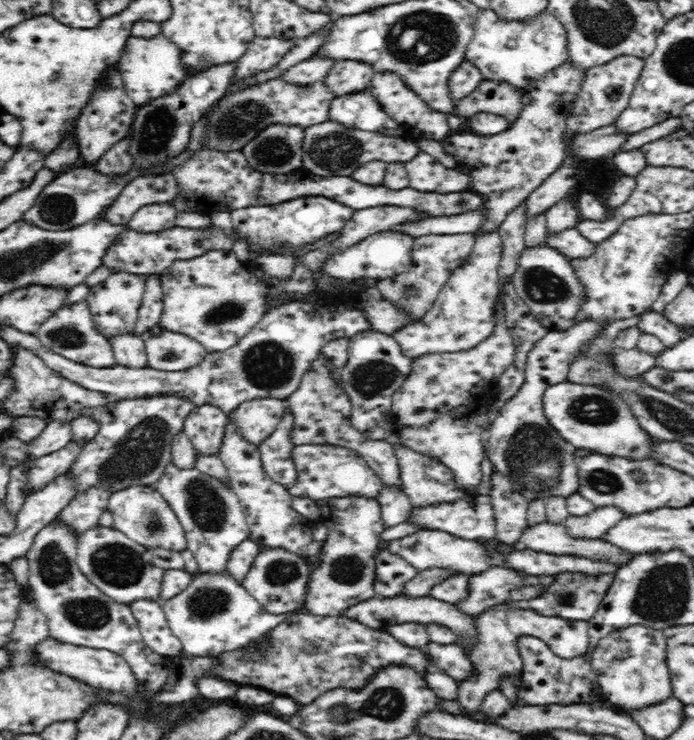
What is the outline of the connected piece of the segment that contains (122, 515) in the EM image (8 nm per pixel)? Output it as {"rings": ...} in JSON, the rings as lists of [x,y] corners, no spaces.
{"rings":[[[134,486],[116,492],[108,500],[107,510],[112,514],[115,530],[148,549],[165,548],[174,552],[182,552],[184,548],[187,548],[185,531],[181,523],[170,505],[154,487]]]}

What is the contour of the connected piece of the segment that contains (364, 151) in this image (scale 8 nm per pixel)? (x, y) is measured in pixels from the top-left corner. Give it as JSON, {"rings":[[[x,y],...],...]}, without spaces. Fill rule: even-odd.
{"rings":[[[334,120],[304,129],[302,144],[302,168],[318,176],[350,176],[354,166],[362,166],[372,160],[382,162],[410,162],[414,156],[420,154],[418,146],[408,140],[390,138],[378,132],[360,130],[354,127],[344,127]]]}

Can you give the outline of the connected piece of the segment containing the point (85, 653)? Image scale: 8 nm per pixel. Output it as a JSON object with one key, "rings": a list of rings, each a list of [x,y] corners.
{"rings":[[[48,637],[36,644],[34,653],[36,653],[38,661],[44,663],[48,669],[88,683],[91,687],[103,688],[108,691],[121,691],[123,694],[136,694],[138,691],[138,681],[135,680],[130,665],[122,654],[112,650],[63,643]]]}

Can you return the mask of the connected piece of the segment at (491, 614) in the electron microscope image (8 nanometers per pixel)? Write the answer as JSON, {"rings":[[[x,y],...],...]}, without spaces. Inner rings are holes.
{"rings":[[[509,602],[492,606],[472,616],[472,621],[474,621],[475,636],[468,640],[470,644],[464,640],[458,640],[462,648],[468,648],[466,656],[470,657],[472,662],[472,674],[470,678],[463,679],[459,683],[460,690],[458,690],[460,692],[458,702],[462,702],[461,707],[468,711],[481,710],[484,696],[491,690],[499,688],[506,677],[520,676],[523,669],[522,657],[518,650],[520,636],[542,639],[542,642],[545,642],[560,659],[576,658],[588,650],[588,621],[546,616],[532,609],[524,610],[520,605],[509,606]]]}

